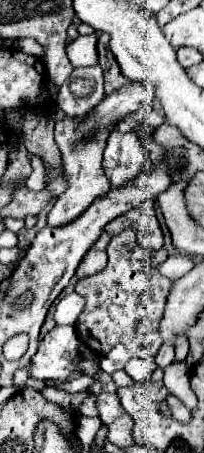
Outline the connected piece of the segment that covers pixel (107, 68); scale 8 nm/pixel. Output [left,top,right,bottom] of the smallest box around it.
[97,33,129,95]

